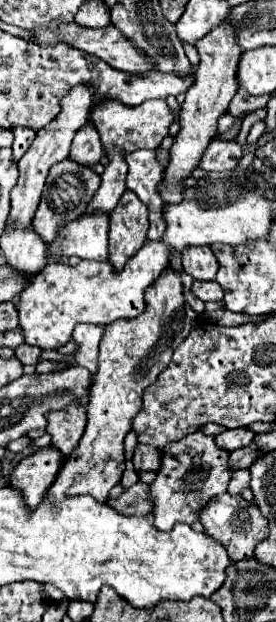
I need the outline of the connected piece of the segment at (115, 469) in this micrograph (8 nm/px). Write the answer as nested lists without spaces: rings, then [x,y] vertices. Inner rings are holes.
[[[168,269],[146,289],[144,313],[106,325],[100,343],[98,371],[90,387],[88,425],[76,451],[66,457],[56,481],[48,489],[50,499],[70,495],[92,495],[96,501],[108,499],[110,489],[120,483],[124,471],[124,437],[132,429],[134,415],[142,409],[142,393],[158,379],[160,371],[168,367],[174,349],[186,339],[196,321],[198,313],[184,301],[178,273]]]

